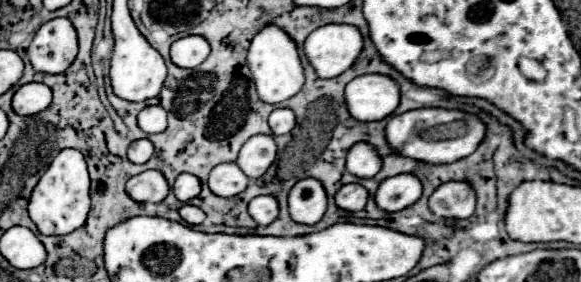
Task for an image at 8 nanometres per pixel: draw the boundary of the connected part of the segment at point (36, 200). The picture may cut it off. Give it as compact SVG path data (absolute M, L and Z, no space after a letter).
M75 148L61 150L41 176L29 200L29 216L45 236L63 236L81 227L91 208L90 177L85 158Z

